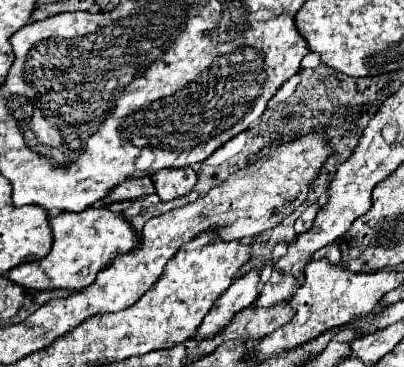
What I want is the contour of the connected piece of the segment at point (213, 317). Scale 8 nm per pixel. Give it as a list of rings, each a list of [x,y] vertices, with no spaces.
[[[253,268],[241,278],[235,278],[229,290],[217,298],[215,306],[203,318],[195,338],[207,338],[211,334],[217,334],[219,330],[223,330],[223,326],[227,326],[227,322],[233,318],[235,312],[251,306],[259,296],[261,272],[263,272],[261,268]]]

